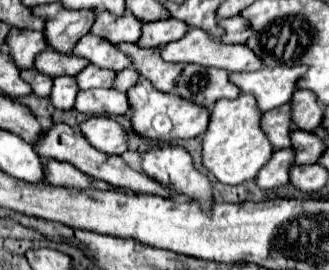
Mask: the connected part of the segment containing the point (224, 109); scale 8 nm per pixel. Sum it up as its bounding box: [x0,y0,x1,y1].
[201,94,273,186]

